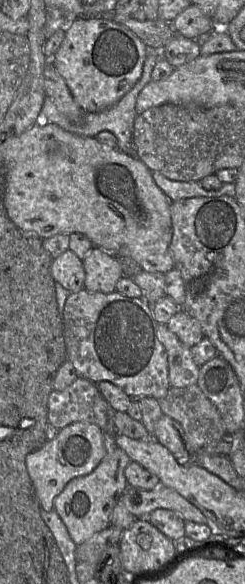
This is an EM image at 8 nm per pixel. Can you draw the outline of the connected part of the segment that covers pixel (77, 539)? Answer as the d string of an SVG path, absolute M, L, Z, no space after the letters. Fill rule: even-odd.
M109 446L109 451L99 465L89 474L70 480L54 500L54 510L59 514L76 545L90 539L94 534L111 525L111 514L129 486L125 469L131 462L126 452Z

